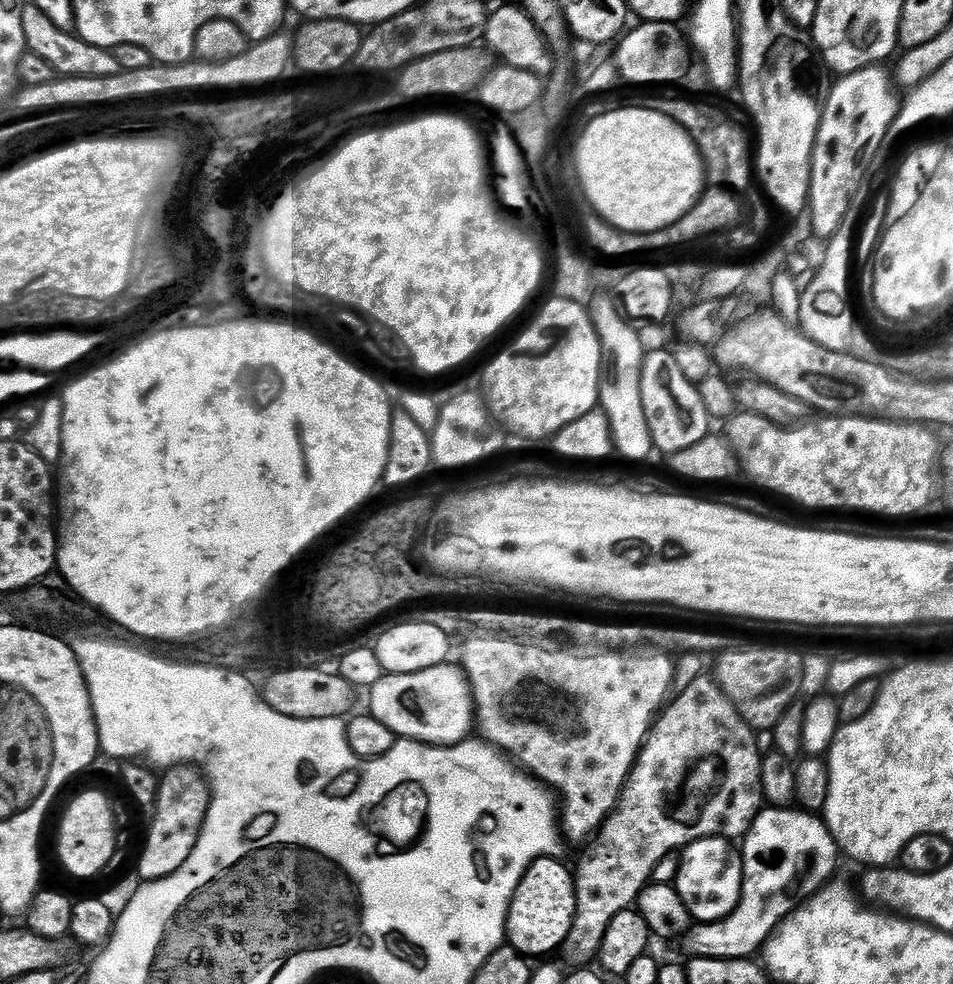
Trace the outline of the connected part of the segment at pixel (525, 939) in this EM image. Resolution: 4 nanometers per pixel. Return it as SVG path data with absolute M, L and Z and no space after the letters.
M544 856L541 860L535 860L526 870L522 882L512 899L512 905L508 911L508 931L506 940L513 948L517 948L522 955L529 958L544 956L552 952L556 947L567 941L570 930L576 921L576 877L571 867L563 864L563 859Z

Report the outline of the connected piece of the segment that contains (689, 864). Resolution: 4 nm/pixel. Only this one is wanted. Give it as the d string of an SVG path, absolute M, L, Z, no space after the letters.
M707 836L701 840L695 840L693 844L689 844L687 848L683 849L674 887L684 905L690 910L693 921L724 920L738 906L744 885L744 857L741 849L737 845L735 848L732 844L735 843L726 836Z

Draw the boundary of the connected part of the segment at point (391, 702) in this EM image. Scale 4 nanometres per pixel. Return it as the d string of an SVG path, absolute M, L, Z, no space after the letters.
M443 664L414 674L387 673L369 691L369 713L403 739L448 747L459 744L474 726L475 700L467 677L457 666Z

